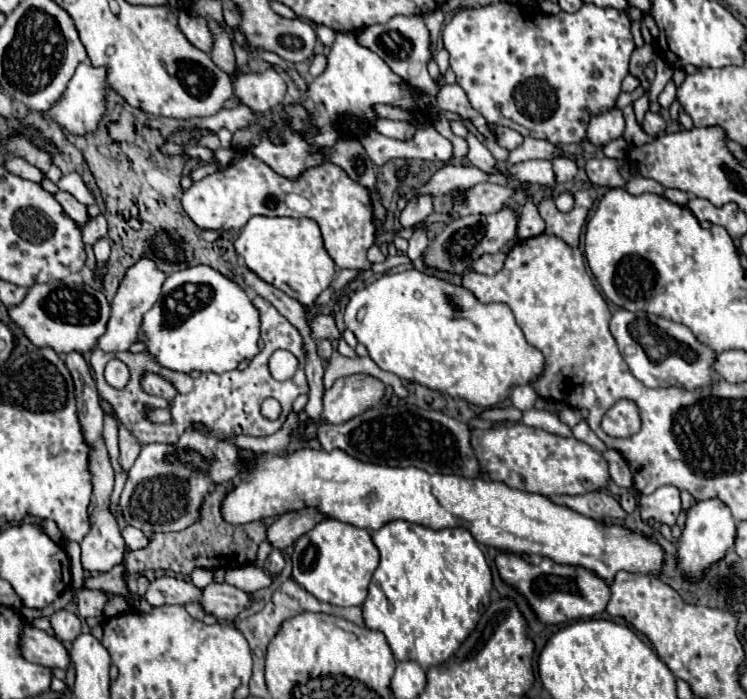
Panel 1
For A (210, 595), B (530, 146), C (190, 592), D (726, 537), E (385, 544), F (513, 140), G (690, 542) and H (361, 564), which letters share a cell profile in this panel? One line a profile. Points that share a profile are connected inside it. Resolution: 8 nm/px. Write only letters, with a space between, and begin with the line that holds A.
A
B
C
D G
E
F
H

